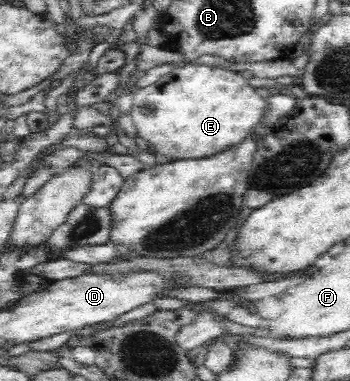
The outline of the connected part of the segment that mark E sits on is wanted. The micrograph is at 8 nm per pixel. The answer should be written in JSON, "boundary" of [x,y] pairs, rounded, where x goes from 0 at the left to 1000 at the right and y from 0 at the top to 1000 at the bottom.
{"boundary":[[[537,163],[523,176],[503,173],[434,226],[391,228],[377,247],[377,289],[369,299],[394,354],[440,383],[443,402],[486,412],[491,423],[594,415],[649,386],[674,383],[749,320],[766,283],[763,262],[729,234],[689,192]]]}

